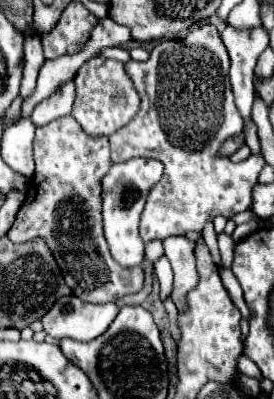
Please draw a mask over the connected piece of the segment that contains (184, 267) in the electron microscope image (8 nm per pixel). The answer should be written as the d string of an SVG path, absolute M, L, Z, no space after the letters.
M167 237L163 241L165 257L171 261L175 283L173 283L173 301L177 309L185 309L185 295L197 285L197 269L195 269L195 255L193 255L193 241L185 237Z

